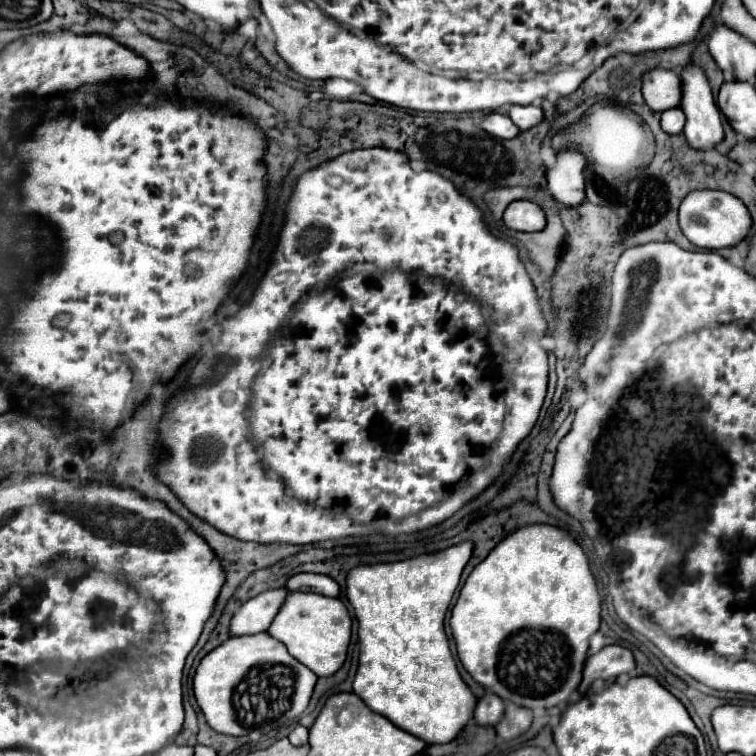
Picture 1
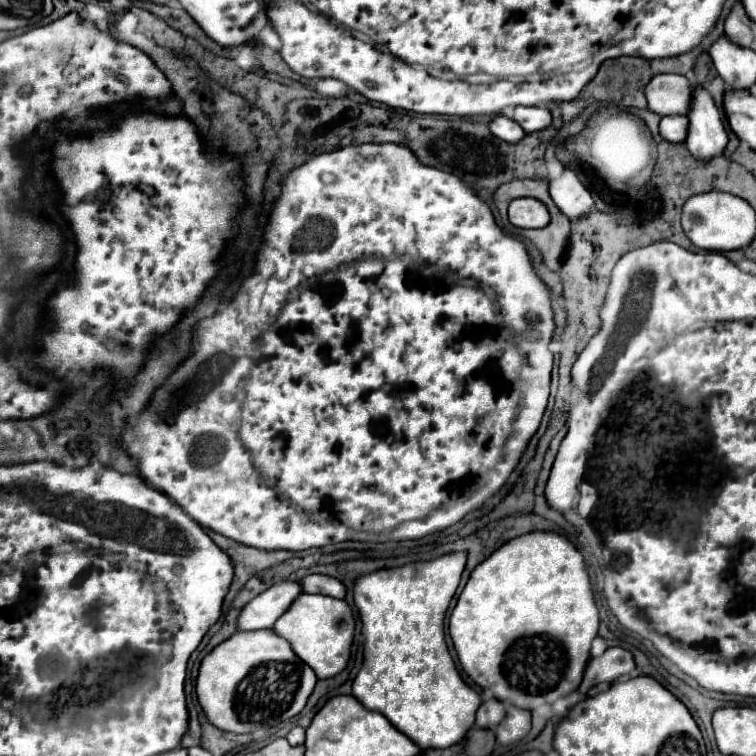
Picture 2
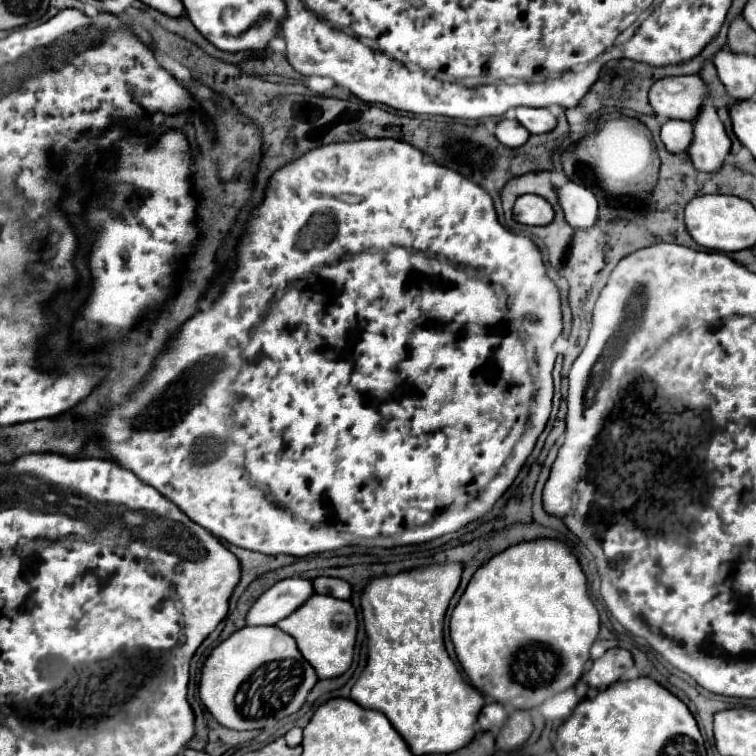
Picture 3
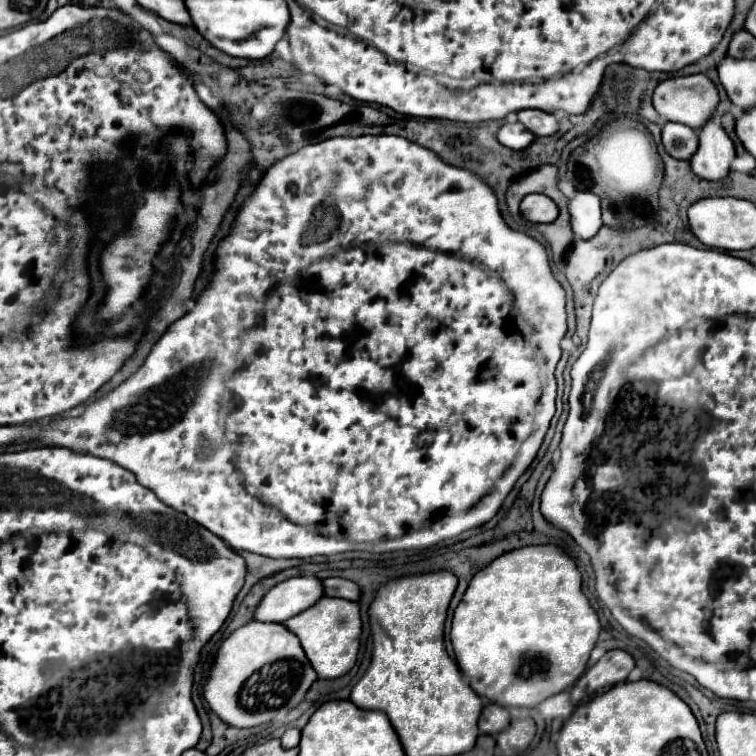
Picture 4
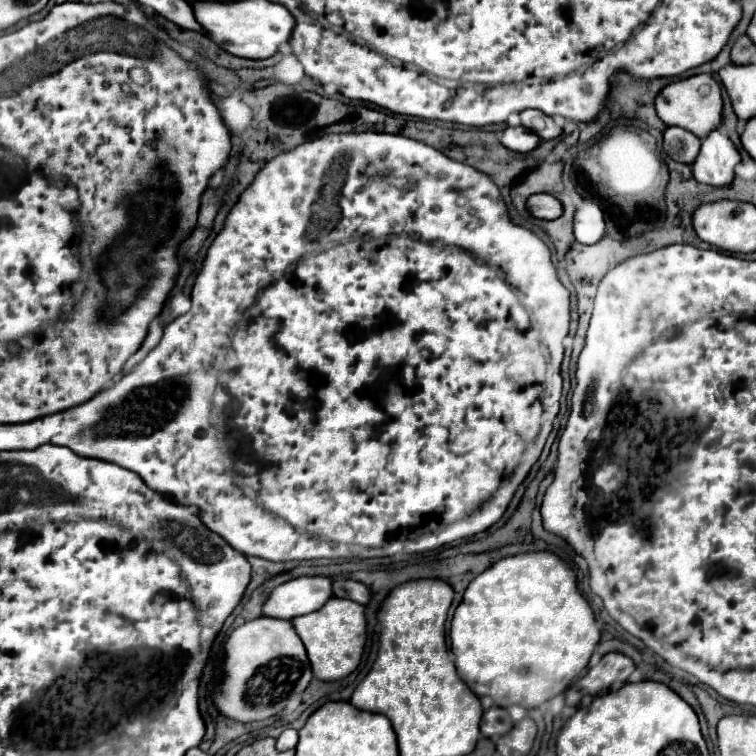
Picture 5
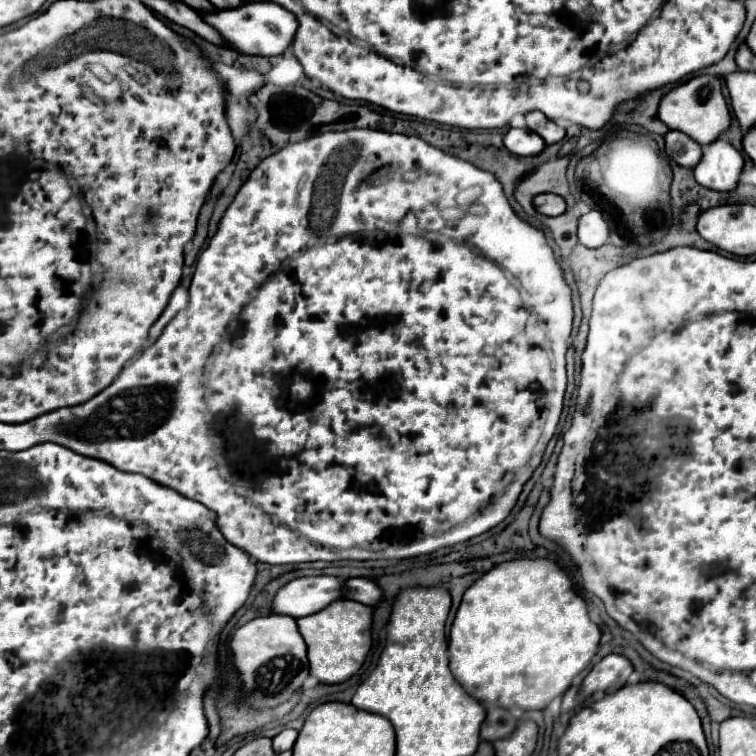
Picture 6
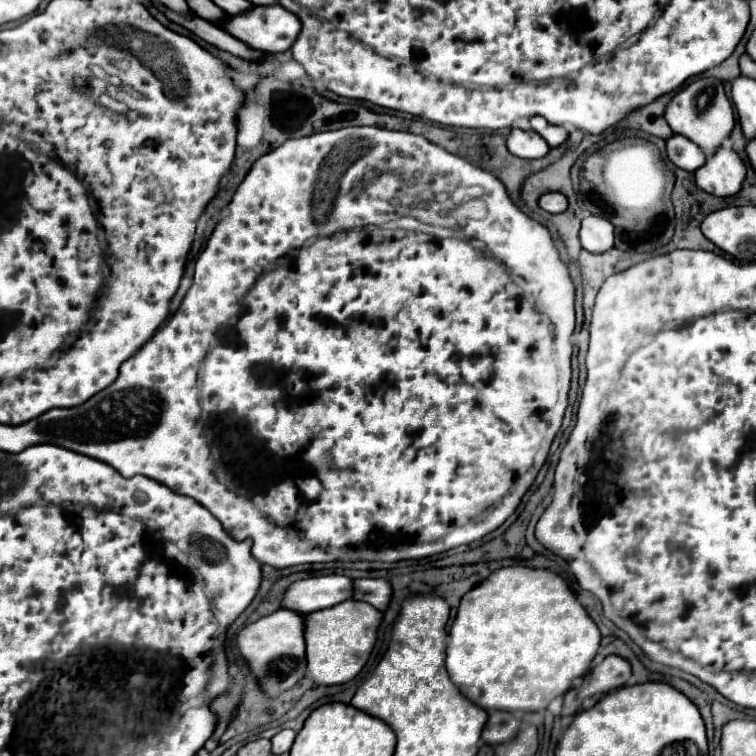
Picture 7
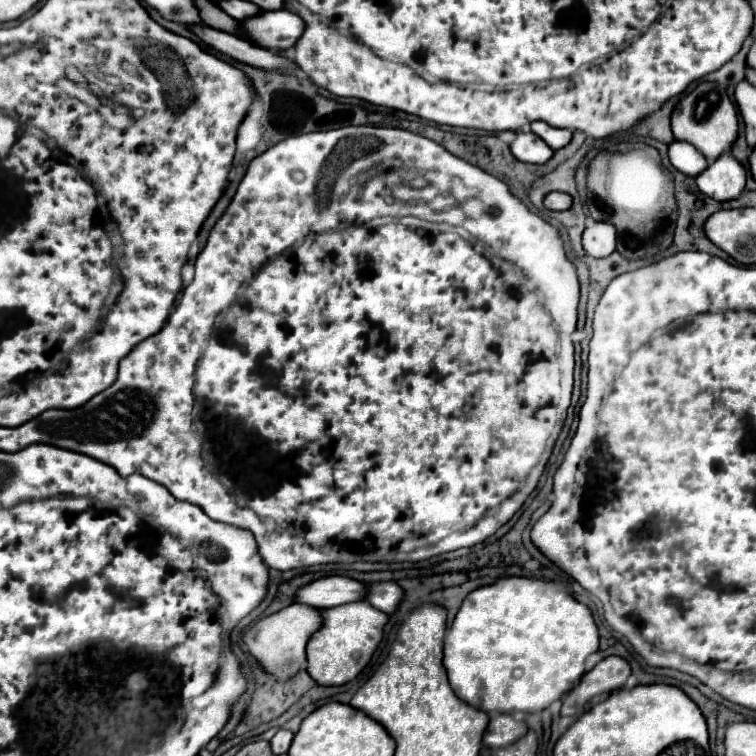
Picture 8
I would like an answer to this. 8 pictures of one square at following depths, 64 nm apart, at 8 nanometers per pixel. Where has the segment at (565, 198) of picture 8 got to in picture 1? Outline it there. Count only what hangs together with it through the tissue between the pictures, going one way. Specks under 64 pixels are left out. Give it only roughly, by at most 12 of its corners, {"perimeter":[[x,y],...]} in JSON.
{"perimeter":[[526,200],[508,204],[502,216],[506,228],[538,232],[544,212]]}

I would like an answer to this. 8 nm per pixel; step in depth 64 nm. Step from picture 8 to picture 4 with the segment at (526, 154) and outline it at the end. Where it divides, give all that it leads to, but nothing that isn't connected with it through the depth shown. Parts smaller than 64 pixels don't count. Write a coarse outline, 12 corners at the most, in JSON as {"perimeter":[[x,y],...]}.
{"perimeter":[[504,122],[498,142],[524,150],[534,140],[520,122]]}

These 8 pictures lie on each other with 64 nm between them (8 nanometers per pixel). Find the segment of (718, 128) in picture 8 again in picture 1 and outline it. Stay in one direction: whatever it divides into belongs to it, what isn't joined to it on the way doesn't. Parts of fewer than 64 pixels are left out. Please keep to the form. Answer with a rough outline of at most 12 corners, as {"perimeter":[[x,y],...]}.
{"perimeter":[[654,68],[642,74],[644,102],[656,112],[676,108],[680,78]]}

